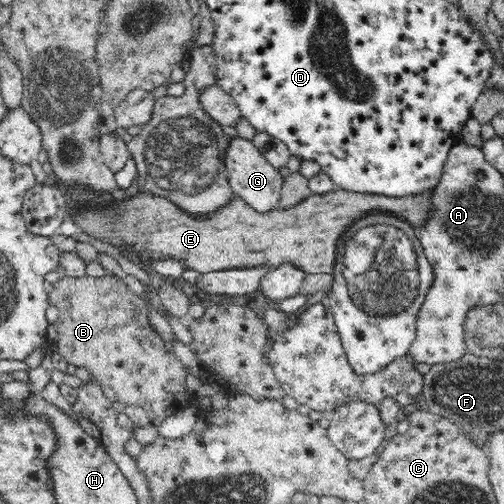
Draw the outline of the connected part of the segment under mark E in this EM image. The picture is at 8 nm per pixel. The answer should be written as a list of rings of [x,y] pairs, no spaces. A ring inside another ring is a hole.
[[[434,187],[422,190],[420,194],[396,197],[350,192],[336,188],[336,190],[323,195],[310,195],[289,209],[276,208],[265,213],[256,212],[242,199],[237,199],[224,205],[222,210],[212,214],[212,218],[208,218],[208,220],[206,218],[194,219],[192,215],[178,210],[178,206],[174,206],[164,197],[138,193],[127,201],[118,204],[114,201],[112,204],[106,204],[104,209],[81,210],[72,219],[86,234],[92,234],[104,242],[109,242],[120,251],[134,248],[134,252],[138,252],[146,261],[172,257],[196,272],[207,273],[232,268],[252,268],[252,266],[260,266],[260,264],[267,264],[274,268],[284,262],[289,262],[307,274],[330,274],[333,272],[336,262],[337,244],[350,225],[372,213],[388,213],[394,217],[402,218],[402,220],[406,218],[412,224],[412,228],[421,229],[427,223],[430,212],[435,209],[432,204],[433,192]]]

